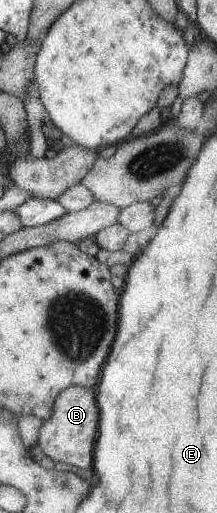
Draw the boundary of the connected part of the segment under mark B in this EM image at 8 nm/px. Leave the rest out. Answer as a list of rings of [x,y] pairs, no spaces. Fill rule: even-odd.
[[[79,385],[61,389],[52,404],[52,413],[42,421],[37,430],[36,444],[42,453],[54,462],[65,462],[69,466],[77,466],[81,470],[92,468],[93,445],[96,441],[98,427],[98,410],[94,388]]]

